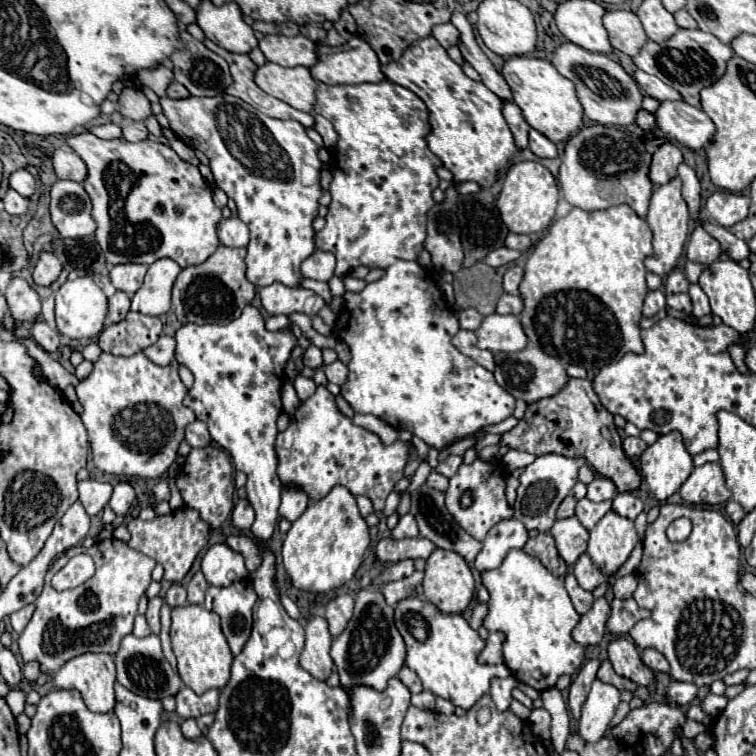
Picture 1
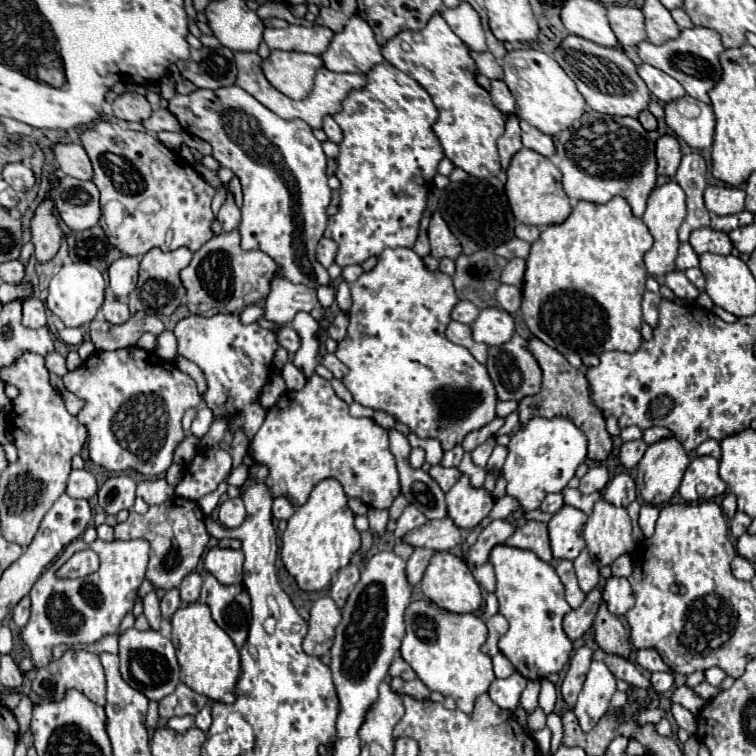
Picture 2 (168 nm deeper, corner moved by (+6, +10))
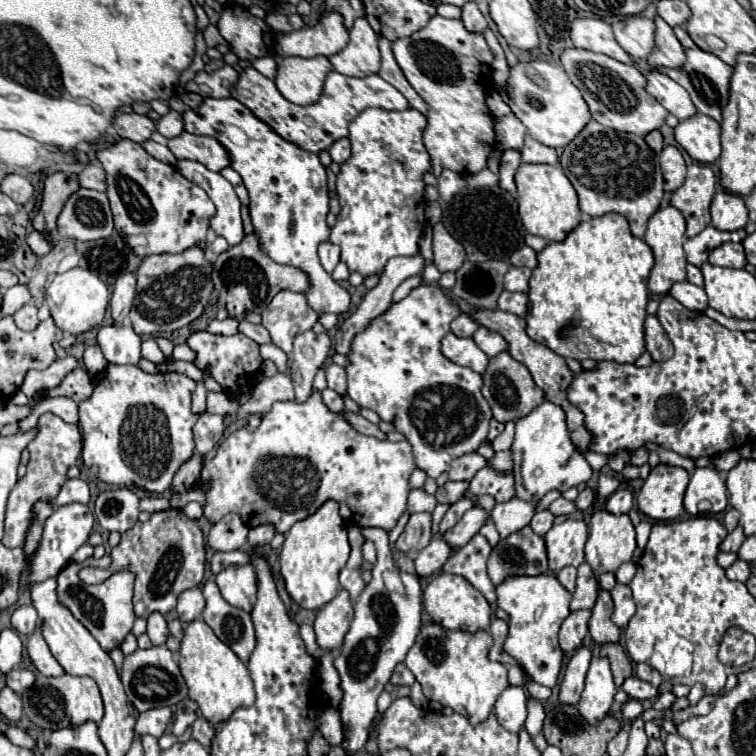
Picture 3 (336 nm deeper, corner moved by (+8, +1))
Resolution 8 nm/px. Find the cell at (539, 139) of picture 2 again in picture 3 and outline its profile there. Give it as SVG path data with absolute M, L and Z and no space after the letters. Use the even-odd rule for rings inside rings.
M525 135L525 145L521 149L521 157L523 157L525 163L547 163L547 165L557 165L559 163L557 151L541 145L531 135Z

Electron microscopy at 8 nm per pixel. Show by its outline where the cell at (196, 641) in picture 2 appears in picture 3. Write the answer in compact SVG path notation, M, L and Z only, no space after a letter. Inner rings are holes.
M197 619L185 625L181 649L179 649L179 669L187 683L189 697L197 701L203 717L211 723L227 721L233 711L249 707L255 701L253 679L247 665L223 643L217 639L213 629L205 621Z

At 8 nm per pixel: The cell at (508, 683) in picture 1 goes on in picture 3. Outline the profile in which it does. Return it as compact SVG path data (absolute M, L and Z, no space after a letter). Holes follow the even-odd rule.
M509 685L499 697L497 697L497 703L495 703L495 717L497 721L511 733L519 733L525 725L525 715L527 715L527 709L525 709L525 703L527 703L527 695L523 691L523 687L517 687L517 685Z

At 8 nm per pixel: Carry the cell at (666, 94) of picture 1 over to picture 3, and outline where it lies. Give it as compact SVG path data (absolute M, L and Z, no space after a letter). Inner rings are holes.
M645 69L643 71L647 83L645 83L645 91L649 95L653 95L669 113L673 113L677 119L687 119L691 115L697 113L689 93L679 85L675 83L673 79L669 79L667 75L655 71L655 69Z

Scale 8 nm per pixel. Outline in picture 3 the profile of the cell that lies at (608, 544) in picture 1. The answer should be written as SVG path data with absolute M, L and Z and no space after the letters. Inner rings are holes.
M605 509L591 515L585 561L595 575L617 571L621 563L633 561L635 547L635 527L627 515L613 515Z

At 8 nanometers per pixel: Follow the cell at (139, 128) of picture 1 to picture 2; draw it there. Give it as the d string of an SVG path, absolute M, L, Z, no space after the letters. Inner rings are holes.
M161 108L161 110L155 110L151 120L145 120L143 126L147 130L153 130L153 132L161 132L161 130L169 130L169 132L179 132L181 130L181 124L179 120L167 110L167 108Z

